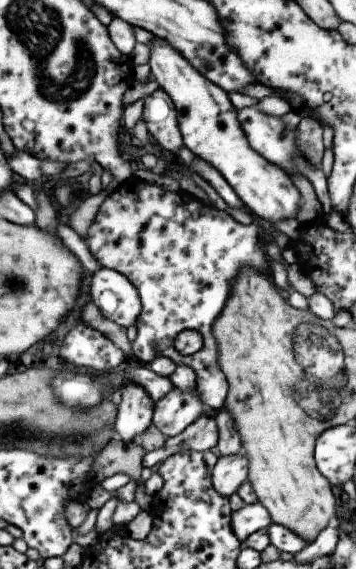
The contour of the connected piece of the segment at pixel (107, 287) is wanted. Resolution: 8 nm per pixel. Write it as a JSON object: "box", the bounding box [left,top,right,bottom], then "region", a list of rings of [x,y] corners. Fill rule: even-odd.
{"box":[90,267,142,326],"region":[[[102,267],[91,278],[90,296],[105,318],[119,326],[133,326],[142,311],[137,288],[120,272]]]}

